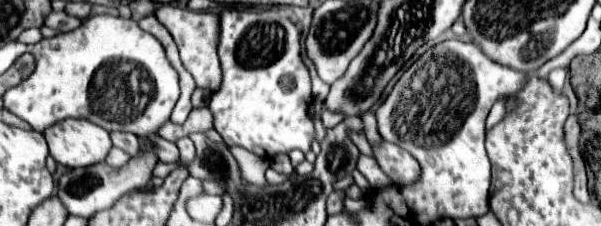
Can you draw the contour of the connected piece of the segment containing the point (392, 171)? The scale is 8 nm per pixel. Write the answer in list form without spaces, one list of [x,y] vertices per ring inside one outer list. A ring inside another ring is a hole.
[[[381,140],[377,146],[373,146],[373,156],[379,168],[395,184],[411,184],[419,176],[419,162],[397,144]]]

